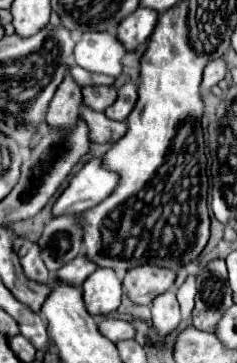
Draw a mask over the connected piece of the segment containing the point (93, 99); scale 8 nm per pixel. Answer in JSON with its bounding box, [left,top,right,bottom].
[81,86,117,112]

